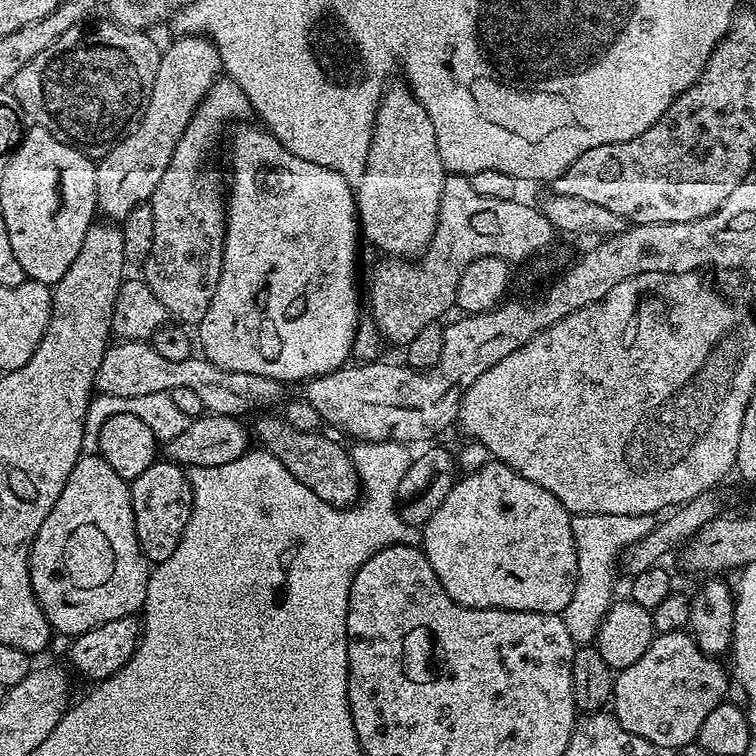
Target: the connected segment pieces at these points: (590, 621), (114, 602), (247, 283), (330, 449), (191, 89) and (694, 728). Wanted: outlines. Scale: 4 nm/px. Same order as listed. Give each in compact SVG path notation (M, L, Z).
M576 514L572 516L572 533L578 554L578 582L574 586L574 598L564 608L562 613L566 622L566 630L570 630L570 638L577 646L588 646L595 641L602 622L606 618L609 608L614 603L612 596L612 583L618 576L618 565L621 563L626 546L646 538L654 527L652 516L639 516L638 514Z
M99 454L88 455L81 455L74 470L70 470L70 478L66 478L66 486L62 486L58 502L54 502L54 510L46 514L46 522L42 522L28 552L30 582L46 614L48 625L53 633L60 635L61 632L67 638L75 638L106 622L114 622L114 618L139 613L144 607L150 571L149 561L142 554L134 526L129 481L118 478L110 462L103 460Z
M248 126L237 127L237 132L232 136L232 189L229 187L226 192L222 274L218 278L218 290L214 290L210 310L206 310L198 325L198 344L199 347L200 344L204 347L203 359L227 372L258 374L281 382L307 382L315 376L324 376L327 372L343 368L349 363L348 355L353 355L356 346L356 329L362 323L360 292L356 289L356 251L362 245L360 222L356 215L356 194L353 185L346 178L342 178L342 174L326 166L318 166L318 162L306 162L290 154L290 150L282 146L282 142L278 142L278 138L263 127L244 127Z
M260 414L255 417L255 420L256 432L254 428L254 436L255 439L257 436L264 443L261 444L263 451L274 454L274 458L278 458L278 462L282 462L282 466L286 466L286 470L290 470L290 474L294 474L294 478L298 478L298 482L302 482L302 486L314 490L314 494L318 494L318 498L322 498L322 502L326 502L335 508L346 508L359 501L362 495L360 479L355 466L352 465L352 458L347 447L343 448L338 441L323 436L324 432L320 430L308 433L303 430L296 430L280 414Z
M203 35L176 39L180 40L163 49L162 60L165 65L180 64L180 76L156 77L142 118L96 164L96 206L105 221L122 222L139 204L151 201L158 182L162 182L162 174L166 174L166 166L170 166L170 158L174 158L178 138L182 138L190 118L213 84L221 79L220 55L211 40Z
M687 631L653 635L650 646L634 666L615 673L612 681L611 711L617 722L665 750L681 750L695 741L702 722L714 706L725 703L728 676L719 659L705 656Z

